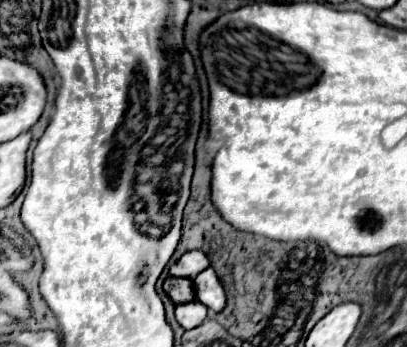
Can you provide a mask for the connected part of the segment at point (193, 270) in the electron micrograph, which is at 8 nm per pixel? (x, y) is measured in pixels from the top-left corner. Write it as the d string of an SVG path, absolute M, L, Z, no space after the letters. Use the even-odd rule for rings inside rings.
M189 250L185 252L173 266L171 266L171 276L183 276L183 278L195 278L197 272L203 272L209 268L209 258L203 252Z

